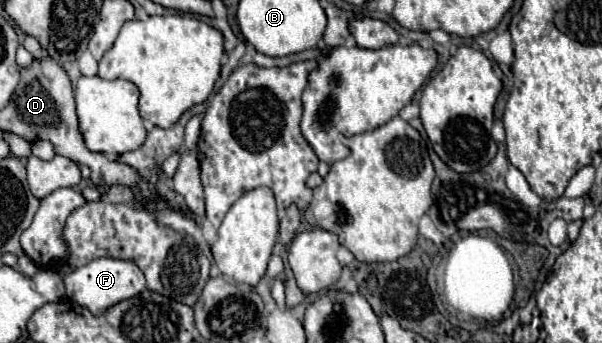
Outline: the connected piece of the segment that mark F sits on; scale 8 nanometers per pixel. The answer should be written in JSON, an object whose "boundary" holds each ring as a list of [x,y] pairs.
{"boundary":[[[104,256],[104,258],[96,258],[90,264],[80,266],[74,272],[66,274],[64,286],[66,286],[66,294],[74,302],[88,308],[92,314],[102,314],[102,312],[106,312],[106,308],[110,308],[110,304],[118,304],[120,300],[126,300],[126,298],[142,292],[146,288],[146,280],[144,280],[144,274],[140,272],[140,268],[132,260]]]}

